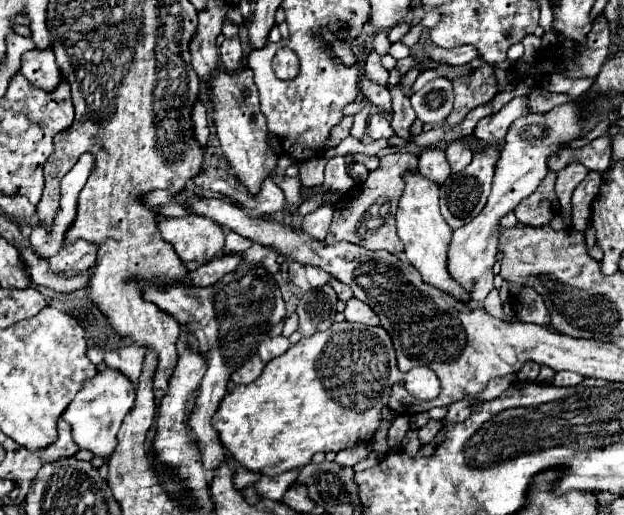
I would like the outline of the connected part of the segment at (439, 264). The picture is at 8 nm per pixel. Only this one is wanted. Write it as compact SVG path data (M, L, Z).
M407 173L407 185L397 207L397 235L405 243L405 255L409 263L421 273L423 281L441 289L443 293L449 293L451 297L463 301L465 305L471 303L471 295L447 271L447 249L451 243L451 227L443 221L439 213L439 185L427 181L419 173L415 175Z

